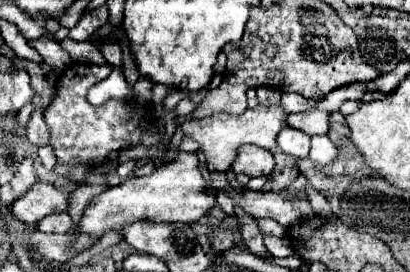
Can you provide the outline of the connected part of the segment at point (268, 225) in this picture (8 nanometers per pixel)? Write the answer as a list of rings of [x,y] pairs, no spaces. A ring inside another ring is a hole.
[[[257,220],[259,224],[259,230],[263,234],[273,234],[273,236],[283,236],[283,226],[279,226],[275,220]]]

